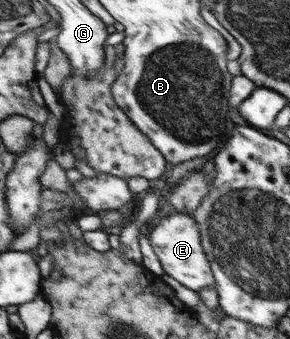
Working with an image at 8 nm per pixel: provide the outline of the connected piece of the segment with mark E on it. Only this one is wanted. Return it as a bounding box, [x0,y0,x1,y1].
[148,213,218,292]

